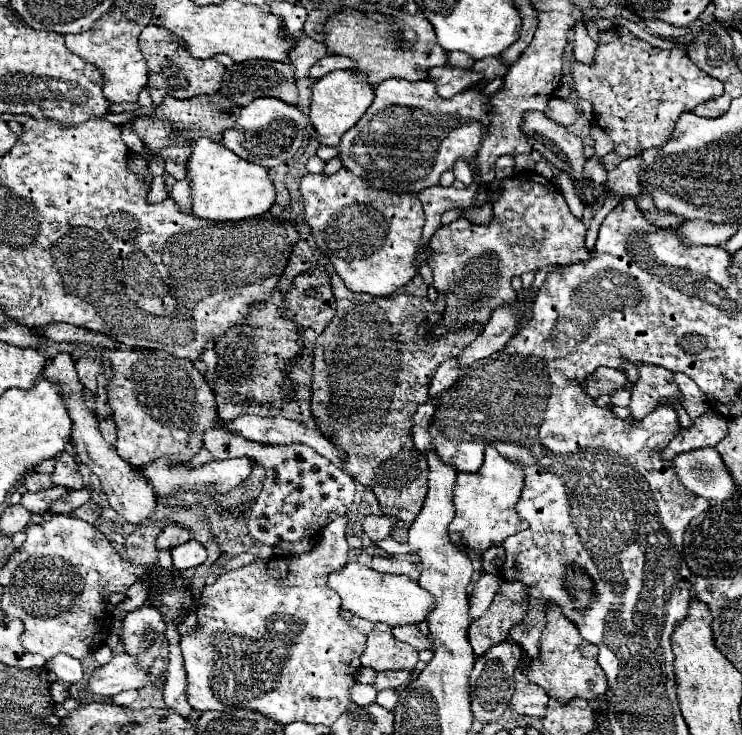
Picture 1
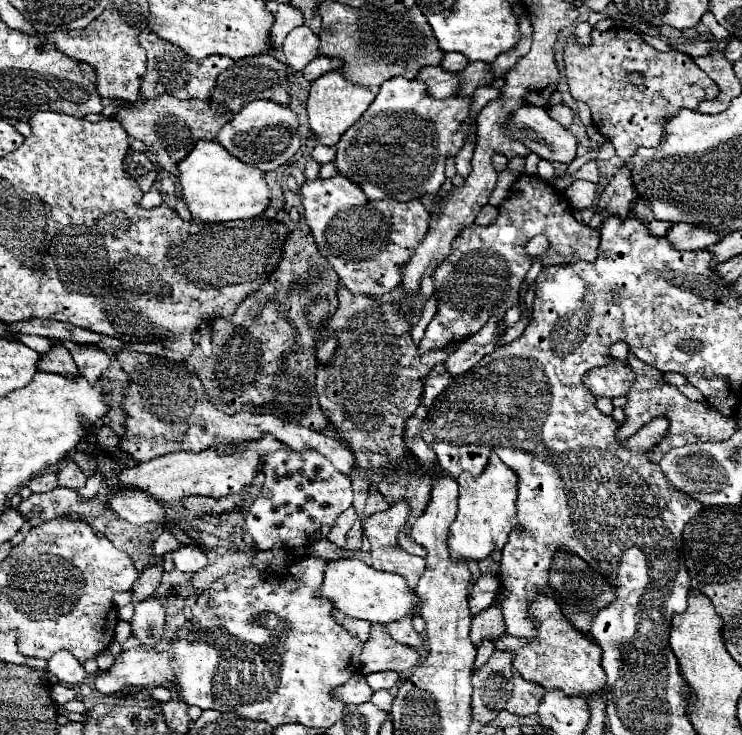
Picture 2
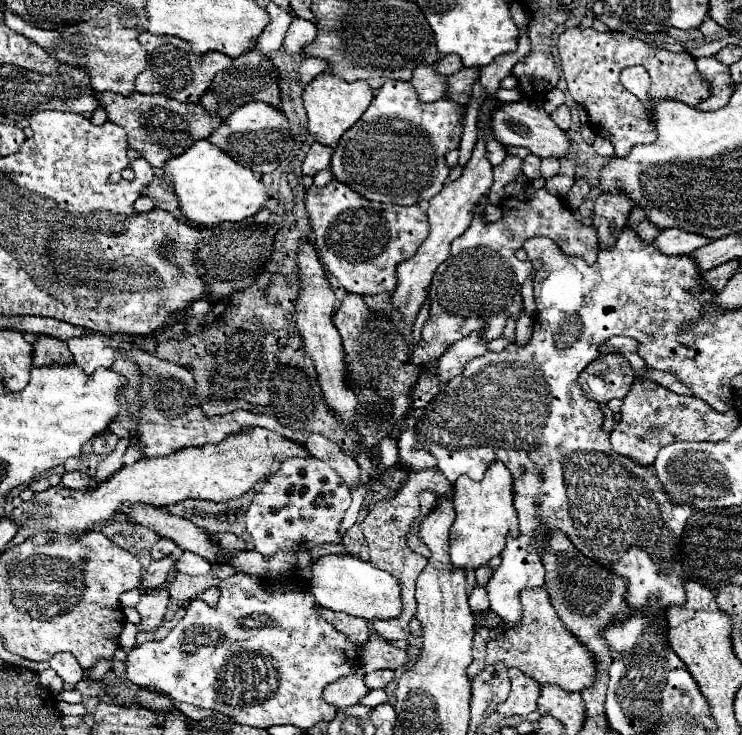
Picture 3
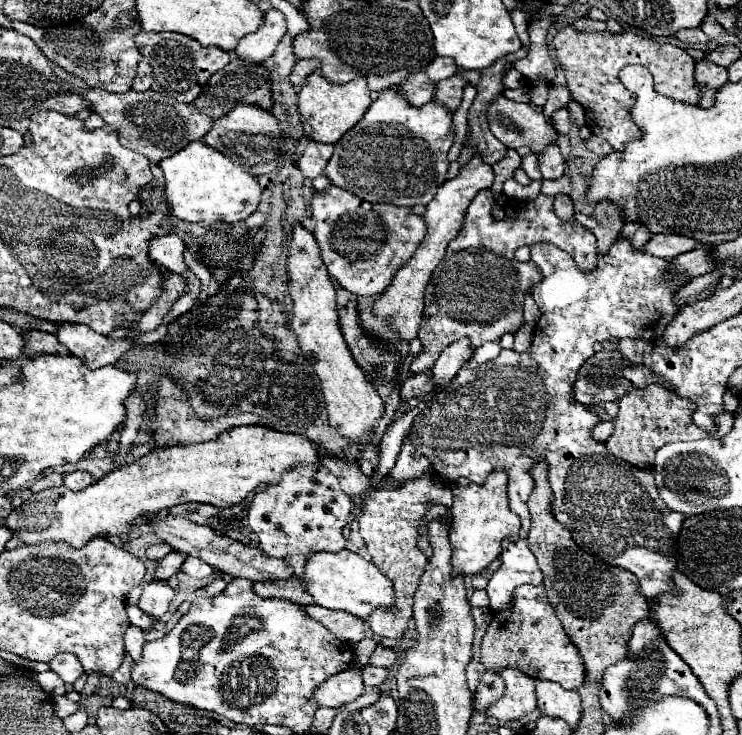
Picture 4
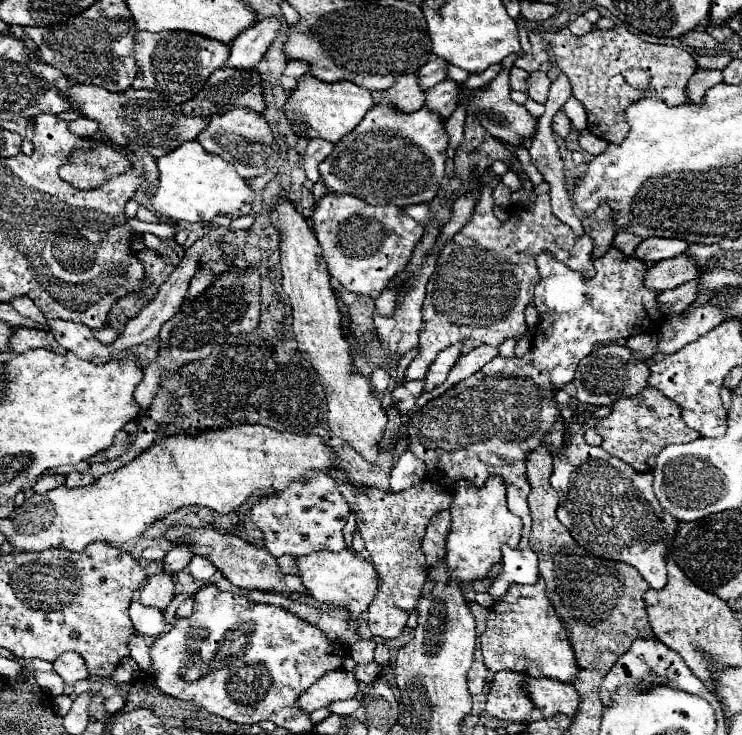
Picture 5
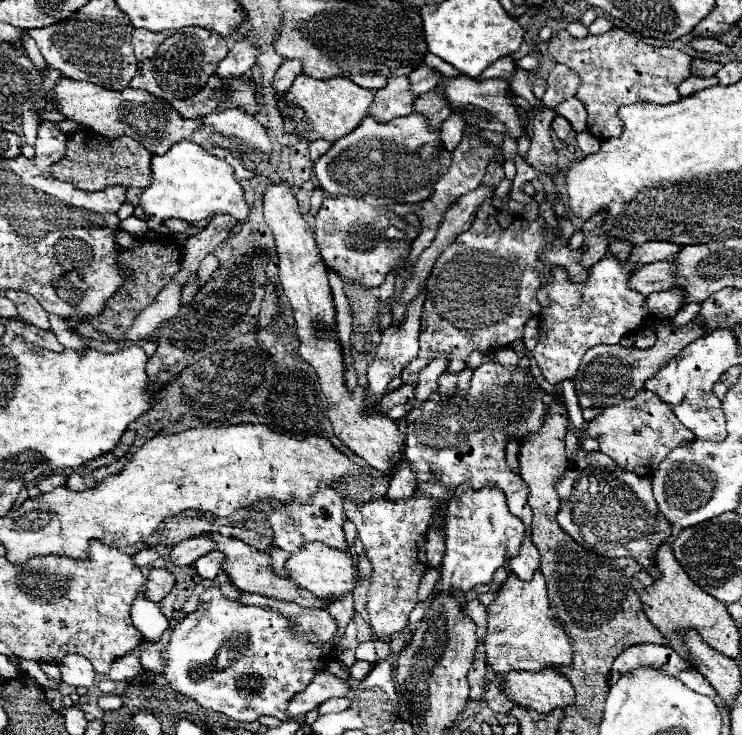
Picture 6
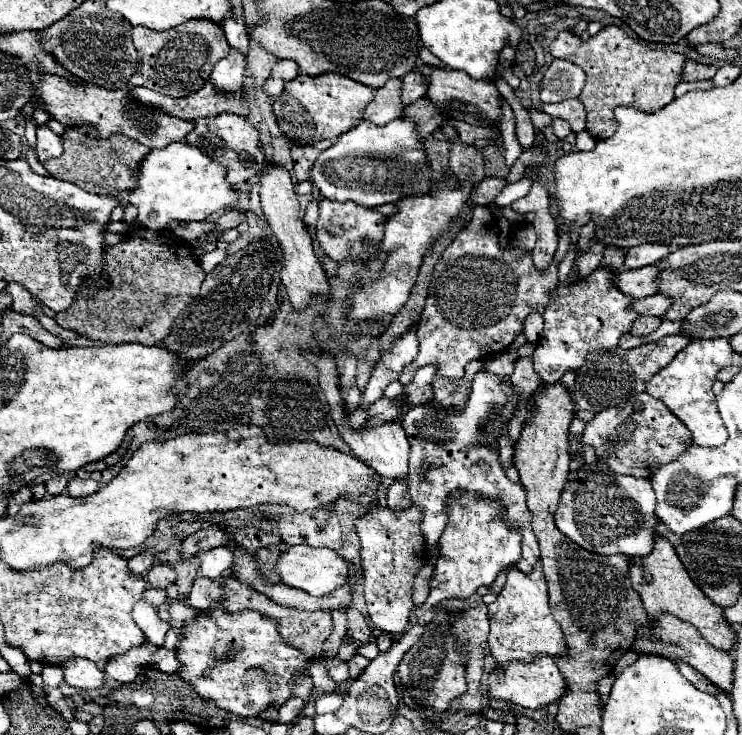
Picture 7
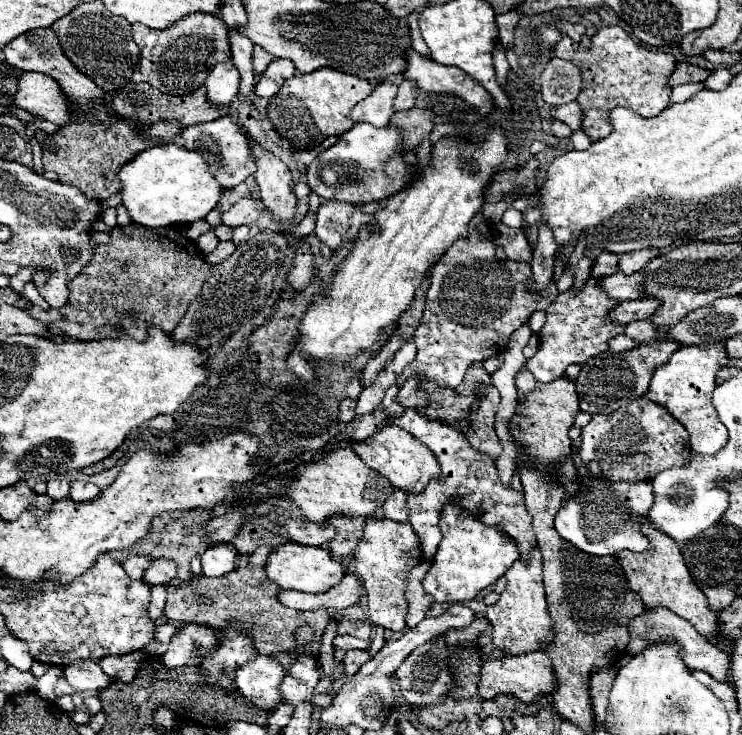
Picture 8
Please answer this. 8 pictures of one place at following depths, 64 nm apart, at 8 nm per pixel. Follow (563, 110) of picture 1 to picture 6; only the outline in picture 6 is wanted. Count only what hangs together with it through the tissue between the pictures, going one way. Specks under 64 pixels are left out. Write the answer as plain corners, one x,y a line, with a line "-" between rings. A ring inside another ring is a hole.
556,116
554,122
552,122
552,130
556,132
556,136
560,140
566,140
568,134
570,134
570,130
572,130
572,126
570,126
570,122
564,116

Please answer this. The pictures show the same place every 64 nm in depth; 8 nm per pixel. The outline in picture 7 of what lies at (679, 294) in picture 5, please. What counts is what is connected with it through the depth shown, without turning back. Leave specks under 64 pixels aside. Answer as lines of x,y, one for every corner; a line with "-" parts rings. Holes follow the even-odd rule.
656,294
656,296
650,296
650,298
644,298
644,300
634,300
634,310
644,314
644,316
656,316
656,318
664,318
666,310
670,308
672,304
672,298
664,296
664,294

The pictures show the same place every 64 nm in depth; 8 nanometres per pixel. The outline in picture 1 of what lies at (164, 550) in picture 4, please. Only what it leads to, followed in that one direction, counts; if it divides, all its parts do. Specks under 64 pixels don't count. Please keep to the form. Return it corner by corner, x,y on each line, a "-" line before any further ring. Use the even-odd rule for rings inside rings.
170,522
170,524
162,530
162,534
158,536
156,546
158,546
160,550
170,550
174,544
184,544
188,538
190,538
190,532
188,532
182,524

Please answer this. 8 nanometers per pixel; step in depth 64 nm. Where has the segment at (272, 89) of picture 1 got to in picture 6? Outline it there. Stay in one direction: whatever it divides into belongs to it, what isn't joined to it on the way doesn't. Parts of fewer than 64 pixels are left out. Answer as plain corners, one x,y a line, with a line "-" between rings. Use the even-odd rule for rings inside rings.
212,74
208,78
208,84
196,96
186,98
186,100
174,100
170,104
184,118
204,118
210,112
224,112
224,110
230,110
230,108
242,108
248,114
256,114
258,112
256,110
256,86
252,84
252,78
246,78
246,76
228,76
228,78
222,78
218,74

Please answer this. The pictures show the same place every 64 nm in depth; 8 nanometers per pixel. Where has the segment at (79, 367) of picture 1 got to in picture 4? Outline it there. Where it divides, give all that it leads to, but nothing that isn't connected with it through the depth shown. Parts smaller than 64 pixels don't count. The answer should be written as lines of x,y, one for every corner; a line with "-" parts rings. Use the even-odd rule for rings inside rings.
60,324
60,334
56,334
56,338
70,350
72,356
80,358
92,370
114,364
132,346
130,338
106,338
92,328
78,324

